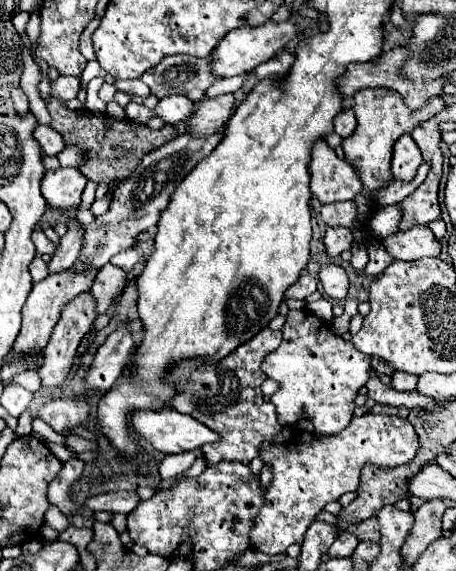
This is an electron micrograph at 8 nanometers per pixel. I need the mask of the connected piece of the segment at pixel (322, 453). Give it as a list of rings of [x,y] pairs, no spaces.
[[[364,413],[362,417],[354,417],[344,431],[330,437],[302,431],[298,425],[286,425],[260,449],[260,457],[272,467],[274,479],[268,487],[266,503],[250,531],[252,547],[266,555],[278,555],[290,545],[302,543],[306,529],[330,501],[338,501],[344,493],[358,489],[364,463],[396,467],[412,461],[416,451],[418,435],[414,427],[398,415]]]

